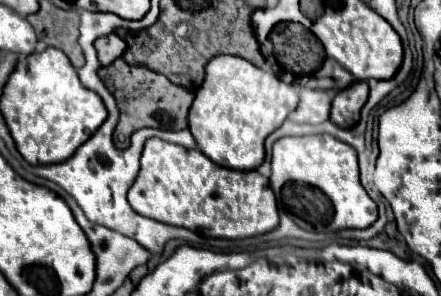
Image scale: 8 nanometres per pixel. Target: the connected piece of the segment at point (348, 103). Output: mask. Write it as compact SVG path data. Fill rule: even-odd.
M357 82L351 84L349 88L341 90L335 100L333 100L333 108L331 108L331 122L341 126L341 128L351 128L359 122L359 114L363 104L369 98L369 86L367 82Z

